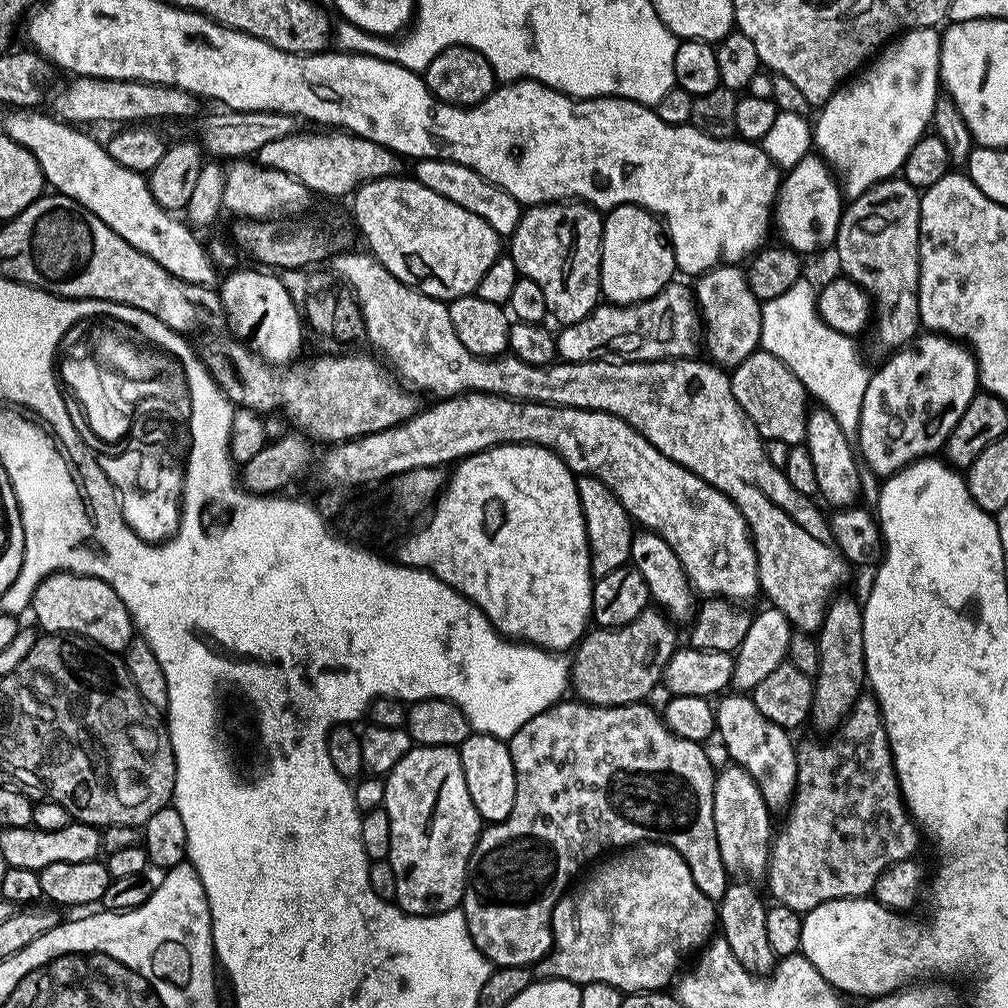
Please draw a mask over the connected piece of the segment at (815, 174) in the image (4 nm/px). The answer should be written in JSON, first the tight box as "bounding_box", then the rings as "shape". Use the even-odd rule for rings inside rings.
{"bounding_box":[774,154,846,254],"shape":[[[809,154],[798,162],[798,166],[787,169],[783,177],[779,192],[776,193],[774,205],[774,228],[780,231],[780,236],[787,247],[795,252],[807,254],[807,252],[820,252],[823,248],[831,249],[836,243],[840,215],[846,207],[845,197],[842,195],[839,179],[831,168],[820,159],[819,155]]]}

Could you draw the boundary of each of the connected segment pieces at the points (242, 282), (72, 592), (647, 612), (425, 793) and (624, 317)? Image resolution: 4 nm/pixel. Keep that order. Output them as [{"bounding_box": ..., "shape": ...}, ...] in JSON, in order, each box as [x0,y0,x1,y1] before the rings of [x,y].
[{"bounding_box":[218,270,302,366],"shape":[[[268,270],[256,271],[260,272],[232,272],[219,281],[218,291],[227,327],[232,327],[231,335],[235,339],[247,342],[251,351],[269,363],[288,366],[299,357],[296,355],[300,352],[302,313],[279,275]]]},{"bounding_box":[30,572,134,653],"shape":[[[76,572],[50,574],[34,590],[30,612],[36,615],[45,633],[84,636],[108,652],[123,653],[134,638],[132,616],[122,598],[109,584],[93,576],[80,576]]]},{"bounding_box":[570,607,678,708],"shape":[[[655,607],[644,609],[634,622],[630,622],[621,628],[593,627],[585,632],[583,640],[576,645],[574,655],[570,660],[570,688],[577,692],[579,699],[585,704],[597,704],[613,708],[623,704],[638,704],[649,699],[648,695],[655,690],[664,678],[664,667],[669,658],[676,653],[678,641],[676,641],[677,625],[669,617]]]},{"bounding_box":[383,746,482,916],"shape":[[[413,746],[386,774],[383,808],[390,818],[388,861],[394,866],[395,903],[410,916],[436,916],[457,907],[464,898],[468,860],[482,831],[482,821],[462,774],[459,751],[450,748]]]},{"bounding_box":[555,282,702,362],"shape":[[[679,282],[666,285],[657,296],[637,304],[601,303],[589,316],[573,324],[565,324],[555,333],[556,350],[564,362],[586,362],[587,360],[606,360],[609,362],[643,362],[645,360],[671,360],[673,358],[692,358],[697,355],[696,347],[702,344],[702,321],[700,310],[696,307],[693,289]]]}]

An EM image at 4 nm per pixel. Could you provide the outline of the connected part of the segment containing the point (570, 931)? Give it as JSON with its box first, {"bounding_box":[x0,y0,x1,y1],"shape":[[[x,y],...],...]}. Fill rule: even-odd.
{"bounding_box":[535,844,718,994],"shape":[[[634,844],[609,855],[600,863],[554,906],[552,950],[535,964],[535,975],[545,980],[569,980],[581,986],[606,982],[625,994],[667,989],[681,971],[680,959],[699,953],[713,939],[718,928],[717,901],[698,890],[698,882],[694,882],[686,858],[669,844]]]}

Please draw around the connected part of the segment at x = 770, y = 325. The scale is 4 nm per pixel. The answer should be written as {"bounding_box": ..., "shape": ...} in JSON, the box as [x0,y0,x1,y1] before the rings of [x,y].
{"bounding_box":[760,278,870,441],"shape":[[[802,278],[778,294],[778,298],[770,298],[760,305],[762,310],[762,334],[760,348],[774,354],[778,362],[782,362],[802,382],[809,397],[819,407],[834,414],[838,426],[842,426],[842,434],[851,441],[856,440],[862,418],[862,398],[866,398],[866,386],[870,368],[864,365],[860,352],[856,349],[857,341],[846,334],[838,334],[838,330],[830,330],[826,322],[818,314],[816,305],[817,285],[811,284],[808,278]]]}

